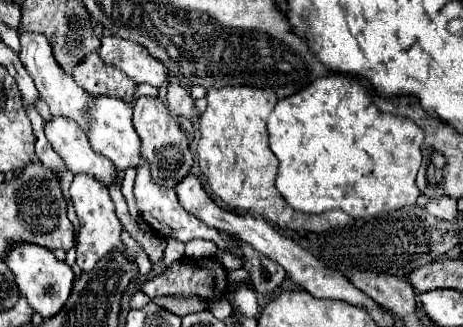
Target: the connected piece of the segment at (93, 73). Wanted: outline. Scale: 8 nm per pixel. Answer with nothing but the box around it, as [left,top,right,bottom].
[72,53,134,103]

